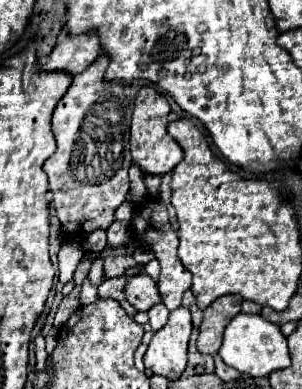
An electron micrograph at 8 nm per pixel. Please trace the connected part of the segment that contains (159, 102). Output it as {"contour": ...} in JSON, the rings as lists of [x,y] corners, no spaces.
{"contour":[[[151,86],[141,88],[139,94],[135,96],[135,108],[131,120],[131,156],[133,156],[133,164],[137,164],[145,174],[159,174],[159,176],[167,174],[183,160],[181,146],[167,134],[169,112],[171,108],[165,96],[153,90]]]}

